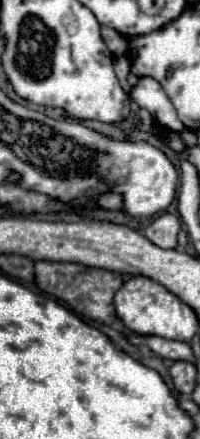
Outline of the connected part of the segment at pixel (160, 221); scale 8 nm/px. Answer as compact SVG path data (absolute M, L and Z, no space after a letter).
M161 214L145 228L145 236L159 248L175 248L181 220L175 214Z

